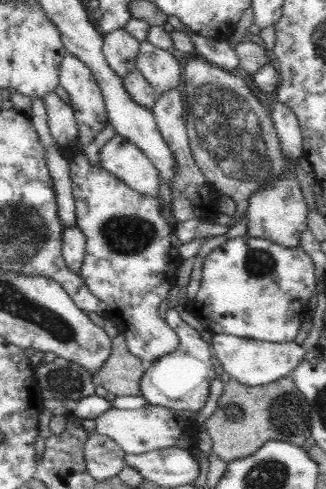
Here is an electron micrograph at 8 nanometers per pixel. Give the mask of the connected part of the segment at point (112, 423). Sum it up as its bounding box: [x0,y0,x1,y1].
[95,405,201,462]

